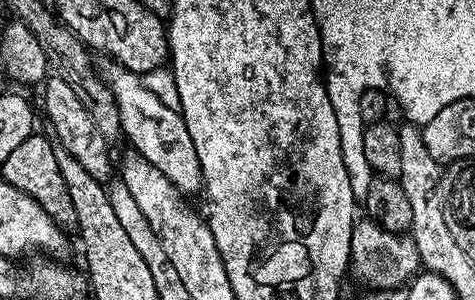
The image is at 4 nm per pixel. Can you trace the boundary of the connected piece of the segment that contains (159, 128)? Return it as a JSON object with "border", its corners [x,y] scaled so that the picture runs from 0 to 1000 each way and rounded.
{"border":[[[244,207],[223,210],[223,227],[211,230],[213,263],[242,313],[242,353],[251,353],[251,407],[261,463],[274,467],[278,503],[318,540],[331,567],[362,607],[383,650],[415,650],[429,630],[425,547],[411,503],[411,473],[402,473],[402,447],[389,417],[389,397],[379,373],[347,353],[305,293],[303,263],[291,243],[267,233]]]}

